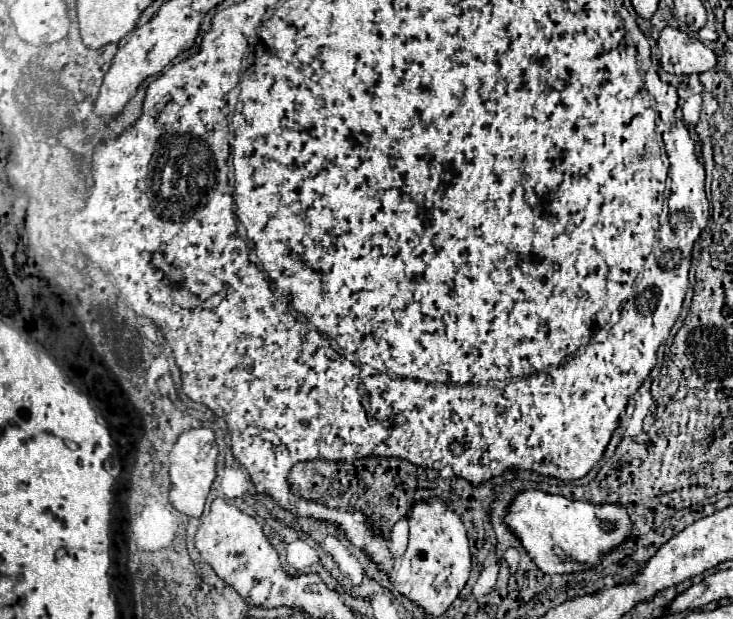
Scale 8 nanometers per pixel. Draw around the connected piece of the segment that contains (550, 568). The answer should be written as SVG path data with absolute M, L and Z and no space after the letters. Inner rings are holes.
M521 490L515 494L511 504L505 510L505 524L511 532L519 538L531 560L537 568L545 574L567 574L567 572L581 572L593 568L601 562L601 556L619 546L631 528L631 520L625 512L625 506L619 504L589 504L589 502L573 502L561 494L547 494L543 490Z

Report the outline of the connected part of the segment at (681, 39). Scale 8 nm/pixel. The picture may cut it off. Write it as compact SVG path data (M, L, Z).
M665 26L657 40L661 50L661 68L671 74L701 74L717 64L715 52L699 40L681 32L679 28Z

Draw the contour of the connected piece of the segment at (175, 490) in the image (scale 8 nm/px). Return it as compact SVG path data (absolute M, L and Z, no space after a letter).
M191 428L179 436L177 444L173 446L173 450L169 454L171 492L167 492L171 504L179 512L183 512L187 516L201 516L205 498L217 476L215 460L217 460L217 444L215 444L215 434L211 428Z

